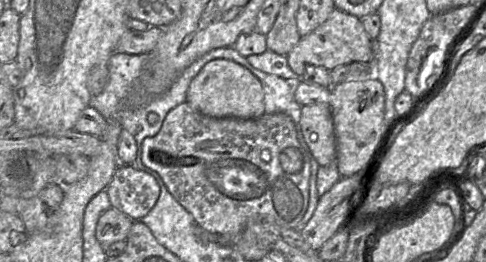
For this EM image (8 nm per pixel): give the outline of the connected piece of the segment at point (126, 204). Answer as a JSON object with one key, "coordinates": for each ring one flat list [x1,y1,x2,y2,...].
{"coordinates":[[120,165,106,188,112,207,140,221,156,205,160,187,154,177,133,165]]}

